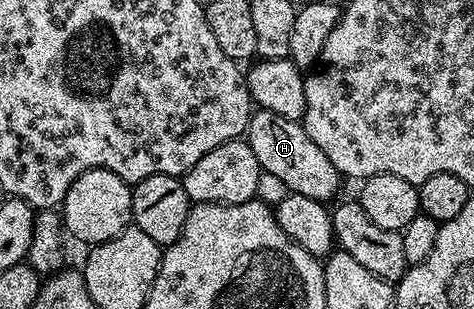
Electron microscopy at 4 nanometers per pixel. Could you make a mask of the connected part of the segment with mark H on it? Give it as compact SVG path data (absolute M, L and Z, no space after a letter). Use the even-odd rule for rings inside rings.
M254 109L249 116L247 141L251 152L255 152L255 160L259 160L262 171L279 176L287 184L290 194L311 196L311 200L328 203L329 198L338 197L337 189L343 183L343 175L327 160L323 148L307 136L301 122L287 120L287 116L279 116L275 112Z

